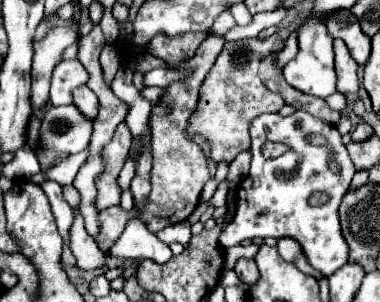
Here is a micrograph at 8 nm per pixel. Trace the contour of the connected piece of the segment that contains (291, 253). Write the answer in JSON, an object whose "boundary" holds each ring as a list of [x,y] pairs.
{"boundary":[[[281,239],[281,241],[277,241],[277,249],[279,249],[279,255],[285,261],[297,265],[297,269],[303,271],[305,275],[311,275],[317,281],[321,281],[325,277],[325,275],[319,275],[317,271],[311,271],[311,265],[307,263],[307,259],[303,259],[303,249],[299,247],[299,243],[295,243],[295,239]]]}

